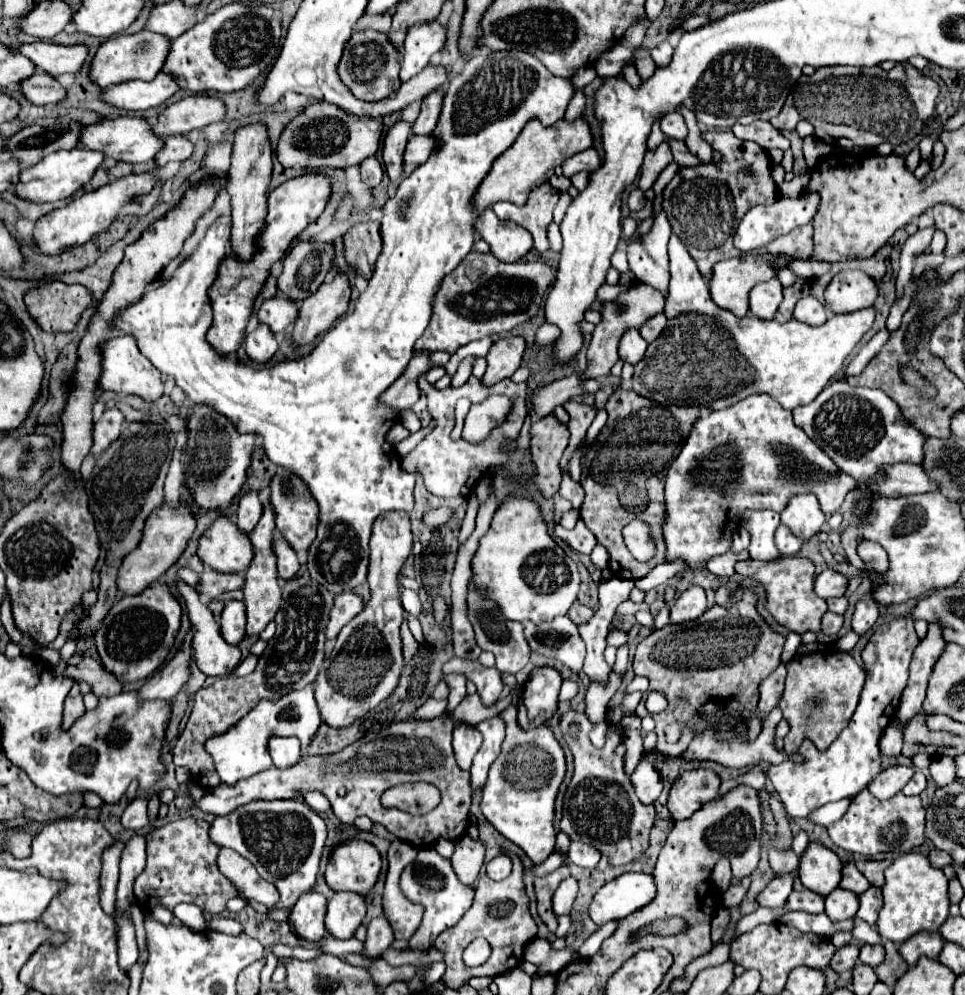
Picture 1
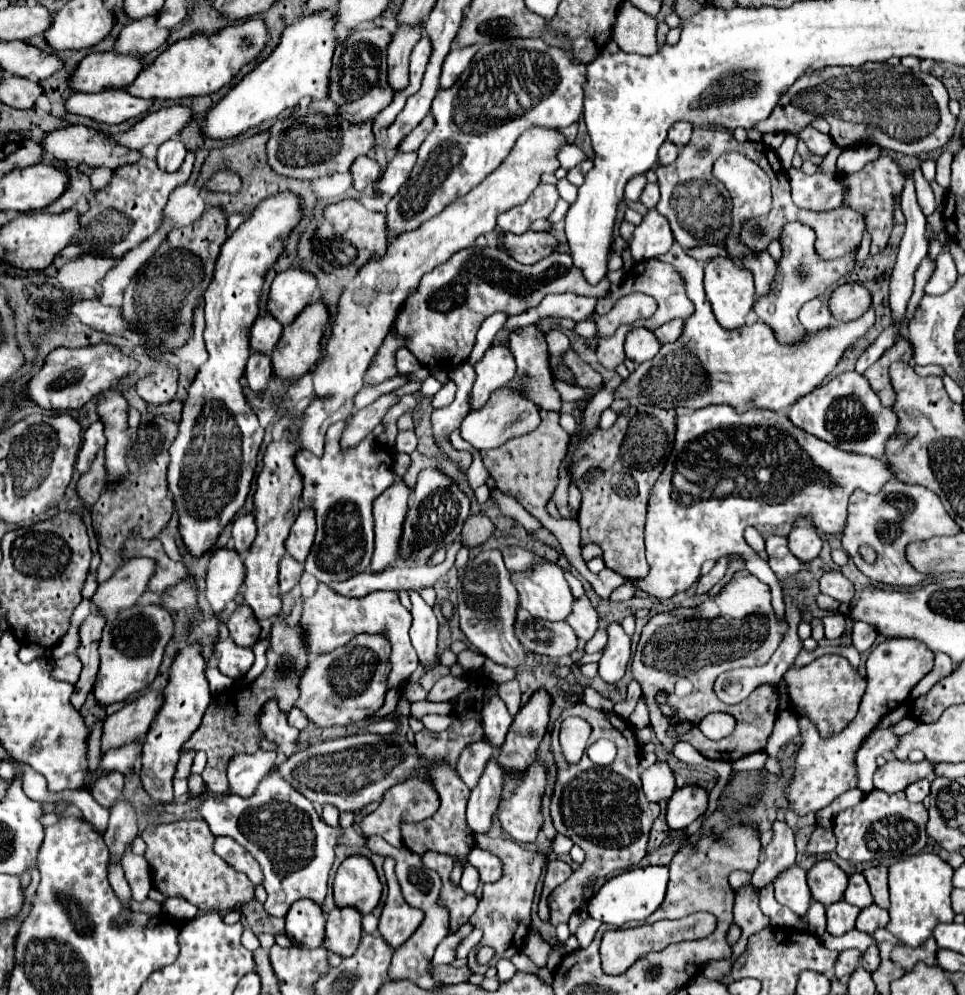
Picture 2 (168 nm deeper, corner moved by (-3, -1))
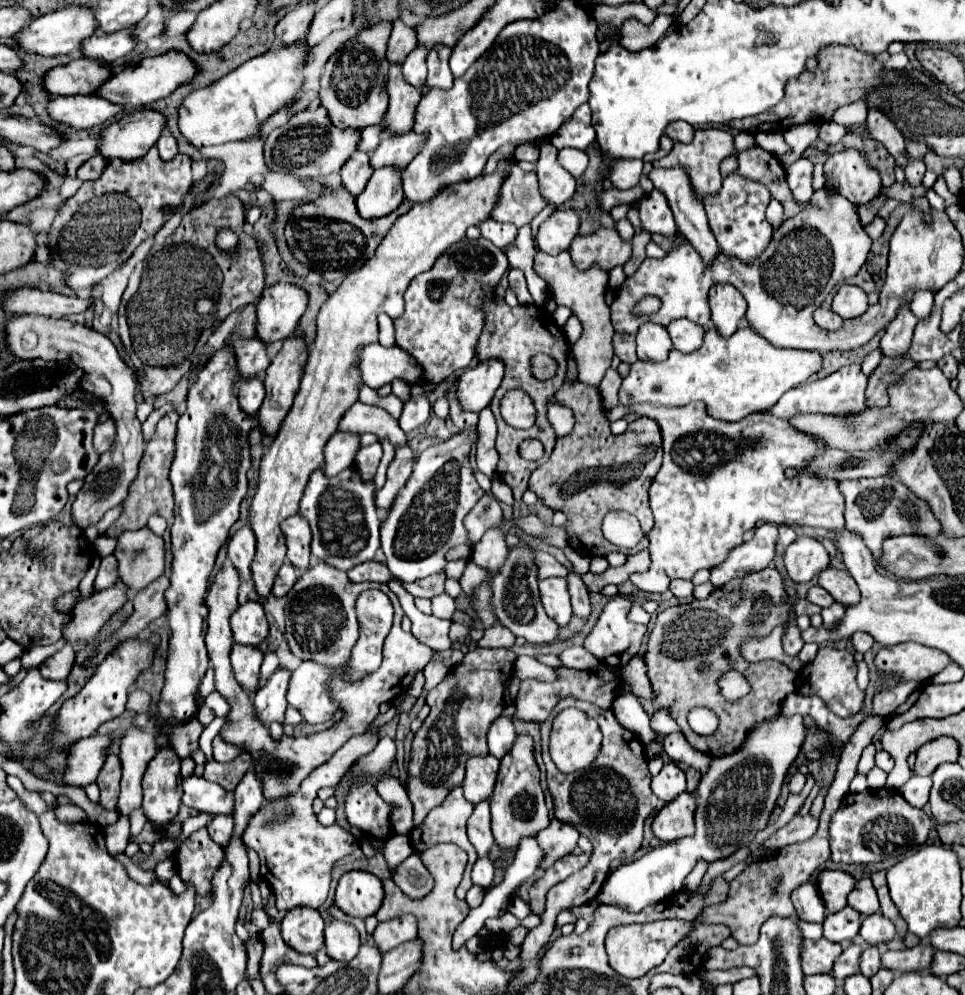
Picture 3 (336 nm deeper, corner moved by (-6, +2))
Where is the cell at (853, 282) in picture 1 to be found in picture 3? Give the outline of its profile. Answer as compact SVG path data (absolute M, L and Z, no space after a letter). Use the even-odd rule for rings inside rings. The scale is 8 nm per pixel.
M841 286L833 298L833 312L841 318L857 318L867 308L867 294L857 286Z

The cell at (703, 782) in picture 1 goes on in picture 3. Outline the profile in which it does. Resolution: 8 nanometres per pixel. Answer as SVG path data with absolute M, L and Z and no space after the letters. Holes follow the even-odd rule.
M681 792L675 800L665 804L653 818L653 832L663 842L673 842L695 832L695 794Z

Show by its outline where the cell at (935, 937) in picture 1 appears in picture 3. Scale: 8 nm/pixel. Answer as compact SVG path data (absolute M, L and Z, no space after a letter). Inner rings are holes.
M921 942L915 948L907 950L887 950L881 956L881 962L885 968L893 970L895 974L901 972L923 972L931 968L933 962L933 946L929 942Z

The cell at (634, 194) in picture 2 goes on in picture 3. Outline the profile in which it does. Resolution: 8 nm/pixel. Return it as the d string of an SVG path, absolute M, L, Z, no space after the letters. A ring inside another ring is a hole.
M625 160L625 164L617 164L617 168L613 168L611 182L619 190L629 190L639 182L641 170L643 170L643 160Z

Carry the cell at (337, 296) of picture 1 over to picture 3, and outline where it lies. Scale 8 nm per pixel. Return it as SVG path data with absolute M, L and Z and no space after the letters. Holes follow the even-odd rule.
M293 334L289 338L283 340L283 348L279 350L279 354L271 360L269 368L267 368L267 376L265 376L265 390L267 390L267 396L263 400L263 406L259 408L259 414L257 414L257 420L259 420L259 426L263 428L263 432L273 440L273 436L277 434L283 418L287 416L291 404L293 404L293 398L295 394L299 392L299 386L301 386L301 376L303 376L303 368L309 360L309 350L307 350L307 342L301 334Z

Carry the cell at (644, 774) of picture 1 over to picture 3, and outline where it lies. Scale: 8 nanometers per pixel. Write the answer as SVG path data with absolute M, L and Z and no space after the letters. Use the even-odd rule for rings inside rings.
M675 762L665 764L653 778L651 790L663 802L671 802L675 796L679 796L679 792L685 792L685 772Z

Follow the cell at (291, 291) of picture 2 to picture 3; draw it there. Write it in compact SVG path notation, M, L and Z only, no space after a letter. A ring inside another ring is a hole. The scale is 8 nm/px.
M277 282L265 286L257 304L257 336L267 340L267 344L291 336L307 308L307 302L307 292L295 284Z

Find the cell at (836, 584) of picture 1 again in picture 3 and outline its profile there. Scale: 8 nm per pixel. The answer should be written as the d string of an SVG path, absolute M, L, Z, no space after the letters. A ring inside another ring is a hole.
M833 566L825 568L819 574L819 586L823 586L837 602L851 606L857 604L859 600L859 588L857 582L853 580L853 576L849 576L849 572L845 570L837 570Z

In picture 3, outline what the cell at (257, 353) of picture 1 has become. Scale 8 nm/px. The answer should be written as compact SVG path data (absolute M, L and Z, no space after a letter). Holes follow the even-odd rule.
M257 376L243 380L239 384L239 400L241 400L241 408L245 408L245 412L257 414L257 410L261 408L263 400L265 400L263 380L259 380Z

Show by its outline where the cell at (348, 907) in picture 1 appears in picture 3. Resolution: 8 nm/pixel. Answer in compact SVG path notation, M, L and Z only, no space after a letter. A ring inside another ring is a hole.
M331 920L325 928L325 948L333 960L349 962L357 956L361 936L353 924L343 920Z

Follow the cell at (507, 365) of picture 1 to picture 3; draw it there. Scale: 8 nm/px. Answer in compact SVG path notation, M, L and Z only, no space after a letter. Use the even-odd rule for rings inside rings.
M499 358L483 360L475 368L467 368L459 376L457 396L463 410L481 412L493 398L495 390L501 386L505 374L505 364Z

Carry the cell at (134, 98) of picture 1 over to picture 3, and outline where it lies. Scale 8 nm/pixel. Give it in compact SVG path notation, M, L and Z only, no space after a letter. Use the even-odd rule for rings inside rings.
M97 94L57 96L49 102L49 116L73 128L93 128L115 118L123 108Z

